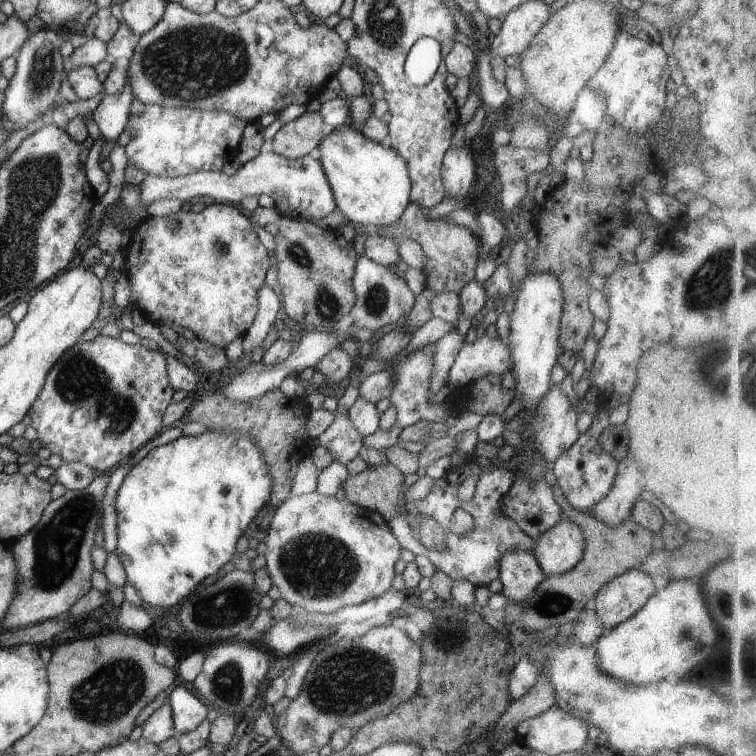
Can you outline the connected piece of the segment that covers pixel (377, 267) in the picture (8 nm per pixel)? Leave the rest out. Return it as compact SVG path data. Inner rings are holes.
M364 254L357 258L352 277L357 299L349 314L356 328L370 328L377 331L385 324L400 325L403 323L402 316L409 314L415 303L415 295L406 285L406 281L392 272L393 268L378 264Z

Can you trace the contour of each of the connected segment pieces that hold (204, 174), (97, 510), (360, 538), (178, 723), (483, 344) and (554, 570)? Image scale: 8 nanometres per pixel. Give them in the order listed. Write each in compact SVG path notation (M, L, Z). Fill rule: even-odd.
M271 151L260 153L254 159L242 164L235 175L225 175L221 170L198 171L183 177L159 177L147 174L138 185L141 188L141 201L147 207L160 198L178 198L184 203L202 196L210 198L215 203L240 206L241 200L245 197L258 198L268 195L282 216L314 222L322 220L337 207L321 162L310 155L290 160Z
M97 473L86 488L67 490L60 498L52 499L40 522L10 545L18 565L18 586L17 597L1 622L5 628L19 629L66 615L92 588L94 532L102 524L102 498L112 473Z
M316 491L310 494L290 497L285 500L274 513L269 526L269 533L265 539L266 551L264 556L266 557L267 569L272 577L273 584L278 586L281 597L293 604L294 607L302 608L308 613L335 613L348 605L360 605L366 601L378 598L381 594L384 594L392 586L392 580L396 570L394 564L400 559L400 552L402 552L401 544L396 540L393 532L388 526L388 522L384 520L380 513L375 513L358 505L352 504L348 499L337 500L335 497L325 497L318 494Z
M176 686L169 692L168 700L173 712L173 723L178 735L196 730L208 716L209 708L184 686Z
M484 335L462 347L449 370L448 384L466 387L483 376L504 372L513 372L509 346L500 337Z
M560 520L535 540L531 553L536 557L543 573L552 576L572 570L582 560L584 549L581 527L574 522Z

